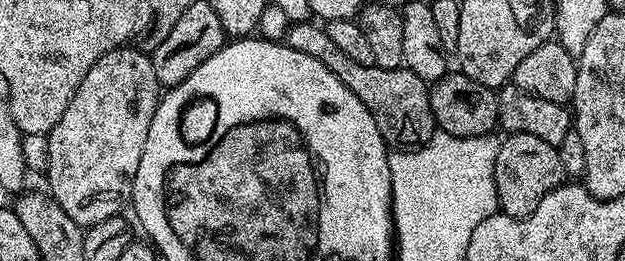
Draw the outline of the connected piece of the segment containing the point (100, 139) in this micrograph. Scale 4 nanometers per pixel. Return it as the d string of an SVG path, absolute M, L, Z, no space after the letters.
M127 45L104 53L88 69L76 97L68 101L64 117L46 136L48 163L44 178L50 182L48 194L83 229L119 214L122 202L134 194L136 169L140 169L140 156L160 98L153 58L135 47Z

